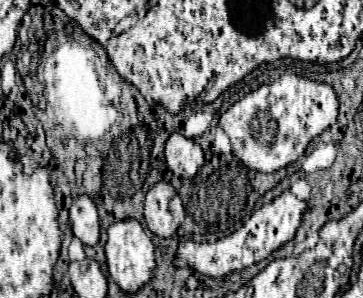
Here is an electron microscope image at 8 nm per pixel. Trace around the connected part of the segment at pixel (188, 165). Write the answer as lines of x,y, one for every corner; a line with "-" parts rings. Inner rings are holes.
174,131
164,145
166,167
174,173
174,177
190,179
204,165
204,153
198,143
186,139
182,133

